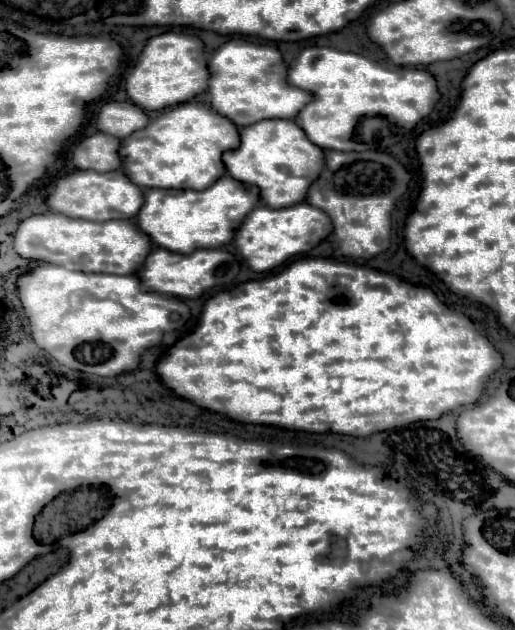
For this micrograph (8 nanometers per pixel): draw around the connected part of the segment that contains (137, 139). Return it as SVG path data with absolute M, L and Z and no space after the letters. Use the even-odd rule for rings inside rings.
M181 103L151 119L147 129L131 133L119 147L123 171L143 189L207 189L225 173L221 155L239 145L239 129L201 103Z

